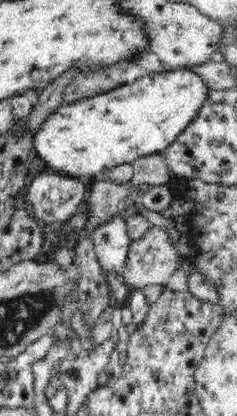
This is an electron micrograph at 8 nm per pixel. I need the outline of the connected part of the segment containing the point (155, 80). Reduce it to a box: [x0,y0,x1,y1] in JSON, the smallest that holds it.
[32,67,211,179]

